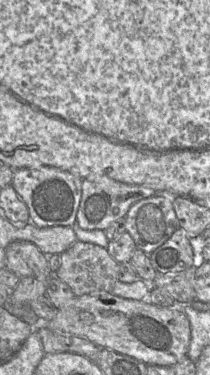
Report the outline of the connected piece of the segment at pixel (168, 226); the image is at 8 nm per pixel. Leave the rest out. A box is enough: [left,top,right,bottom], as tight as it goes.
[124,194,180,255]

